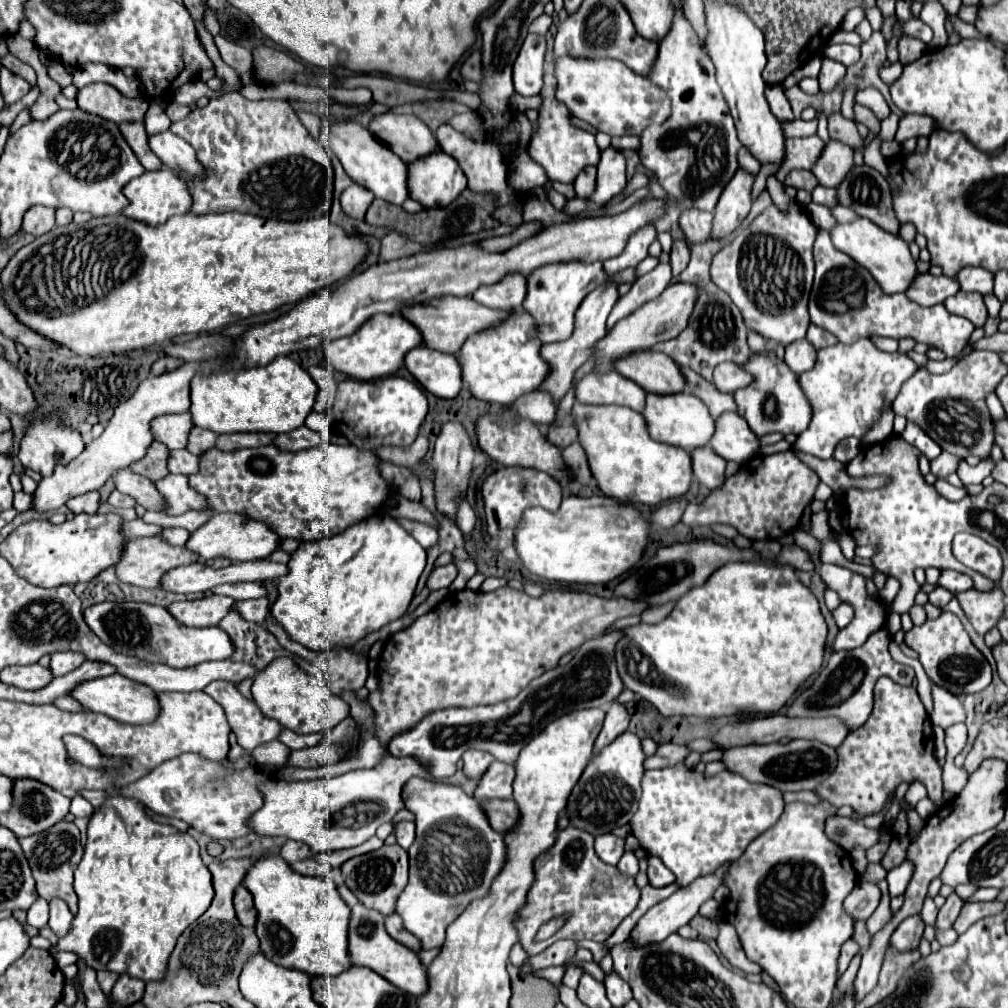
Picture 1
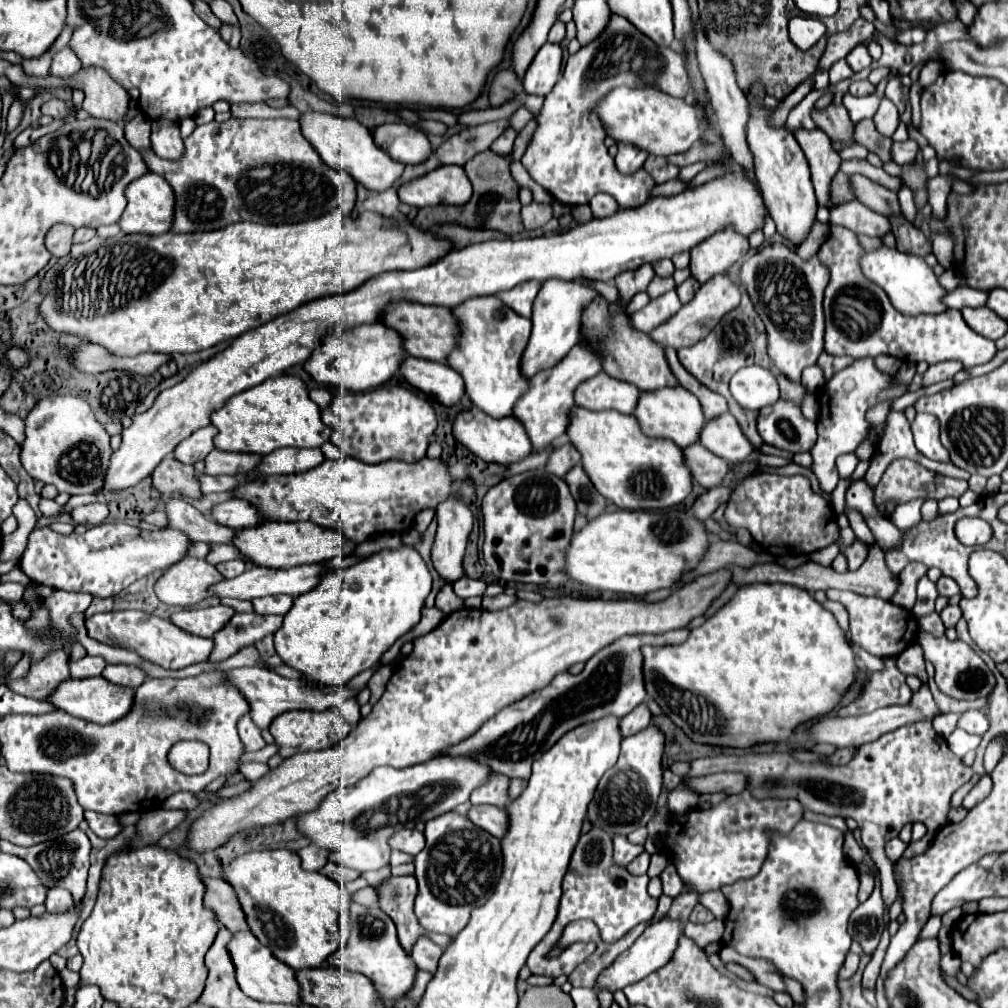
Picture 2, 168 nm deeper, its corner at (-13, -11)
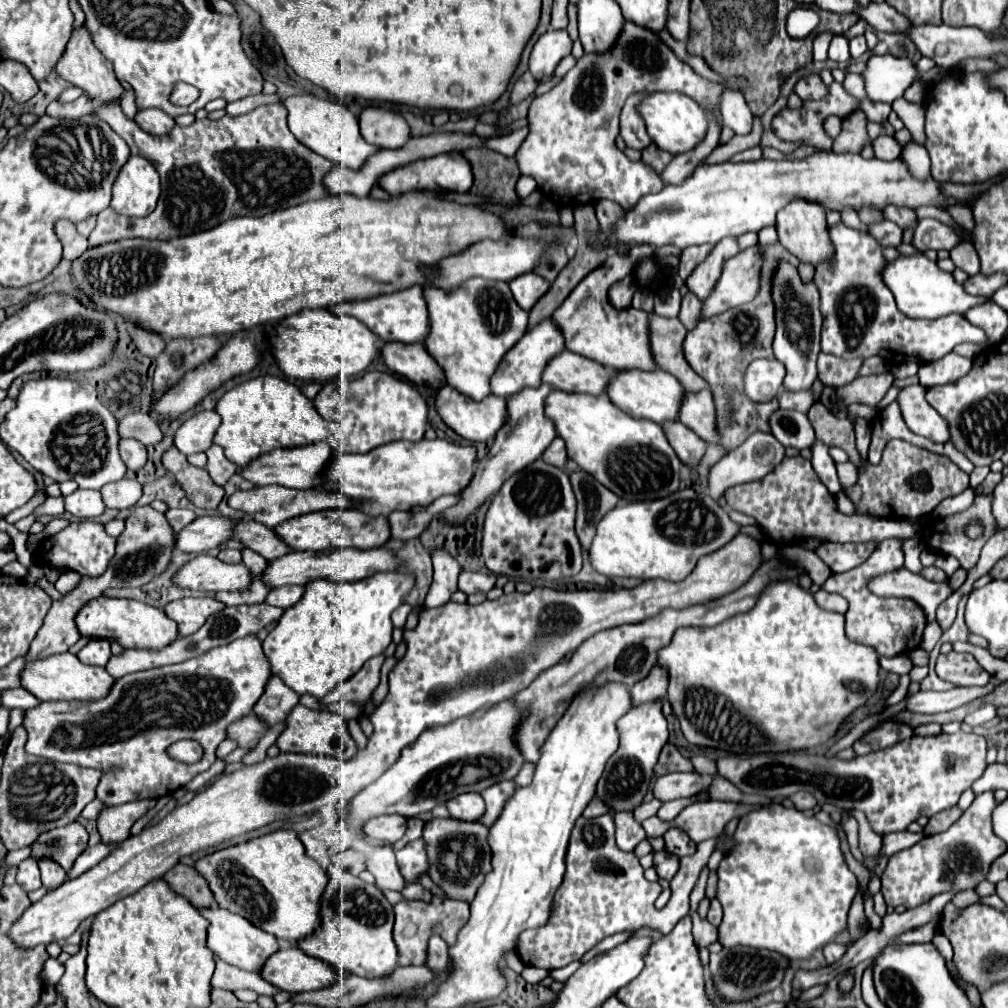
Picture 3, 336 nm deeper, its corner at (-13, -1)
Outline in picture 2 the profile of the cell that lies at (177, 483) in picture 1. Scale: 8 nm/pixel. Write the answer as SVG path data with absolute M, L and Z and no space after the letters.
M228 499L224 503L214 505L212 519L216 519L216 523L220 523L220 525L234 527L234 531L258 525L262 521L258 511L244 499Z

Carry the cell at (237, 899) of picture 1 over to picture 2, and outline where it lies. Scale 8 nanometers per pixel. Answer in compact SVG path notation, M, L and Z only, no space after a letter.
M204 879L204 883L206 883L204 905L216 911L218 923L228 927L232 933L248 931L244 909L236 899L236 891L232 891L232 885L224 879Z

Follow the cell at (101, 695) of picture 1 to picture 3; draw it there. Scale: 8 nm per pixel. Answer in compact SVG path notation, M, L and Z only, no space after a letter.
M58 653L36 661L28 661L20 673L20 681L22 681L22 687L34 693L40 701L58 701L58 699L94 701L94 699L102 699L110 691L114 677L110 677L104 667L84 665L72 653Z

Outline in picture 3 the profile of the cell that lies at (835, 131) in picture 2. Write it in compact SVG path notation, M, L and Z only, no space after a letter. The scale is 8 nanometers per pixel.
M810 73L794 85L794 93L800 99L820 99L820 97L826 97L828 91L826 91L826 85L822 83L822 79L816 73Z

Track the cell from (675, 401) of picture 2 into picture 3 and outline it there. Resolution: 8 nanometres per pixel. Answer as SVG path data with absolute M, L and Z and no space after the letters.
M624 369L614 373L614 379L608 383L606 395L618 409L628 413L630 417L644 417L654 423L664 423L678 417L684 387L678 383L676 377L662 369L654 369L654 373L644 373L642 369Z

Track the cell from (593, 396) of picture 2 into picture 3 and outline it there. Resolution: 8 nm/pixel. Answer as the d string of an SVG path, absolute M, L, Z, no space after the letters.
M572 351L558 353L544 369L542 383L568 393L604 393L614 369L608 369L592 359Z

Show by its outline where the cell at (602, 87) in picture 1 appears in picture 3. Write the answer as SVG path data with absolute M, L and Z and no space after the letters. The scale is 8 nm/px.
M652 93L642 101L638 109L646 121L646 129L652 143L672 155L694 149L704 139L704 133L708 131L708 119L702 107L694 99L682 93Z

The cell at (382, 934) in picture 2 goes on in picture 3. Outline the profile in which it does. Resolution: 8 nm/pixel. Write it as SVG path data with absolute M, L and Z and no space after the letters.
M328 865L328 885L320 897L320 929L312 933L312 937L304 937L304 941L296 941L296 947L300 947L306 955L316 957L332 967L336 967L338 973L352 973L358 977L386 977L398 967L398 949L392 939L392 925L394 925L394 911L392 903L384 897L384 893L376 885L364 883L360 877L350 875L346 869L340 869L338 865Z

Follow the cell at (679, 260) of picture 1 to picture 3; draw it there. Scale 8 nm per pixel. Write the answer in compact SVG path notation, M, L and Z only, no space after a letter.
M688 293L688 295L682 299L682 309L680 309L678 319L682 321L682 325L684 325L688 331L692 331L692 329L698 325L698 321L702 319L702 317L700 317L700 307L702 307L702 303L698 301L698 297L696 297L694 293Z

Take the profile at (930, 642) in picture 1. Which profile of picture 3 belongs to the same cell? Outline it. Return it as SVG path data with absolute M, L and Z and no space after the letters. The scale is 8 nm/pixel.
M940 653L936 661L936 673L940 679L958 685L958 687L970 687L970 685L986 685L990 681L990 673L982 669L982 665L968 653Z

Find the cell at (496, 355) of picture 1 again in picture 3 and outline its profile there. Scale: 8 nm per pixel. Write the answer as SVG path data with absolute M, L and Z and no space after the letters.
M482 277L452 289L452 293L424 287L424 299L428 301L428 317L432 321L432 333L424 341L426 351L446 373L448 385L480 401L490 393L490 377L500 359L524 335L528 313L516 305L508 283L484 281Z

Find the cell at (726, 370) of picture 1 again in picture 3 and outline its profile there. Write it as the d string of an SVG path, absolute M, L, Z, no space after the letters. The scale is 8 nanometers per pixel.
M756 359L744 375L744 389L752 401L772 401L782 389L786 369L778 359Z

